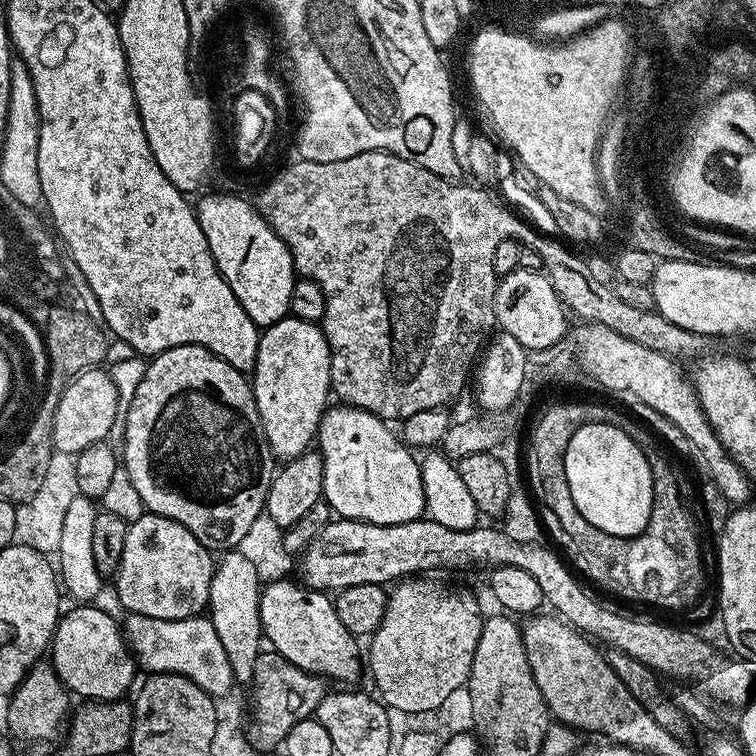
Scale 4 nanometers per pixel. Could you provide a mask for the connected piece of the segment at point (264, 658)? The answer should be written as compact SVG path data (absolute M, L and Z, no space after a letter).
M274 650L261 651L253 670L250 683L250 708L252 704L252 729L247 729L246 735L258 749L283 745L288 727L297 720L309 719L315 713L318 702L326 691L325 681L321 677L294 666L284 656L279 656Z

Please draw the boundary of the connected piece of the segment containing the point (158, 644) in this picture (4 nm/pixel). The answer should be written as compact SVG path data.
M130 612L123 618L124 641L128 643L128 650L137 665L145 673L176 672L197 683L213 698L233 691L230 661L207 615L191 616L185 620L167 620Z

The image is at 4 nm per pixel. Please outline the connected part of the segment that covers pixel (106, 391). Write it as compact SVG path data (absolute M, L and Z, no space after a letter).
M85 367L67 381L57 409L53 412L53 449L75 454L86 450L86 446L107 441L119 414L118 390L115 389L110 372L104 368Z

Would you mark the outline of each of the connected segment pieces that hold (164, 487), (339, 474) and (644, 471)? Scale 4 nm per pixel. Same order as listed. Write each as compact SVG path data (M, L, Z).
M183 344L174 346L165 352L159 352L147 361L147 368L138 385L138 390L134 391L134 398L128 411L123 413L124 439L122 441L122 468L128 471L128 480L132 483L132 488L136 491L136 496L145 504L147 511L153 516L165 516L190 530L198 542L209 550L232 550L242 542L246 535L246 530L253 525L254 518L264 512L266 494L270 490L270 482L274 475L274 457L272 448L268 445L266 434L262 430L262 422L258 418L258 406L254 402L252 385L246 379L245 373L239 372L234 366L230 366L222 358L218 358L208 348L200 344Z
M335 406L329 407L320 419L320 429L318 431L318 451L322 458L322 486L324 494L323 503L332 509L333 513L342 520L365 520L371 524L401 524L402 522L410 522L411 520L419 520L425 515L424 494L422 474L420 473L421 461L414 455L413 449L405 444L399 435L396 436L391 432L389 425L381 420L379 416L351 406Z
M585 423L565 452L567 481L574 506L598 530L611 536L637 536L654 516L651 466L634 438L613 423Z

